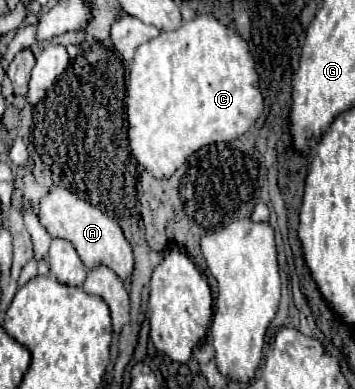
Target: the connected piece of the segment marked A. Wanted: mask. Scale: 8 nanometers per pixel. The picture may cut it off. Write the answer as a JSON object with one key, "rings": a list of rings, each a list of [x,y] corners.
{"rings":[[[52,187],[52,191],[40,201],[38,219],[52,237],[66,239],[74,245],[86,269],[96,269],[98,265],[106,265],[114,269],[114,273],[124,281],[126,287],[130,287],[130,277],[134,269],[132,247],[126,241],[120,225],[112,217],[102,213],[98,207],[92,207],[88,201],[76,197],[74,193],[66,191],[64,187]]]}

